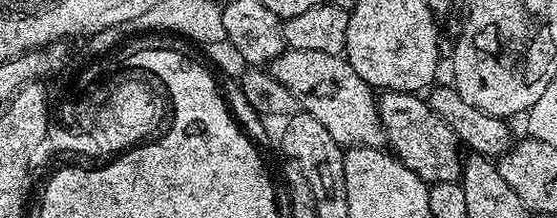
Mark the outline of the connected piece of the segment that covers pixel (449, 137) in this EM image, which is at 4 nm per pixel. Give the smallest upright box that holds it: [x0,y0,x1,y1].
[378,90,464,184]

